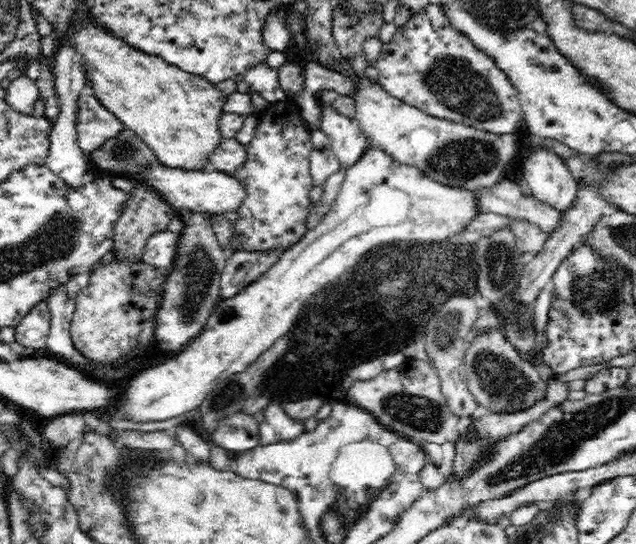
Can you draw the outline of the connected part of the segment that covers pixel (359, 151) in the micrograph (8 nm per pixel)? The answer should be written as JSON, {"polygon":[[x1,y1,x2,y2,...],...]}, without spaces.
{"polygon":[[321,103,320,107,319,129,328,136,332,151,340,161,341,167,348,169,370,150,369,139,355,117,342,115,331,104]]}

